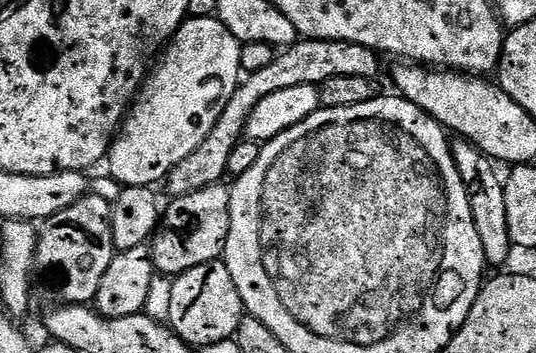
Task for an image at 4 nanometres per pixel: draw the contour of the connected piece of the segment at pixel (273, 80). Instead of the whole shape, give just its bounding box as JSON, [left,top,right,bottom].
[168,38,379,195]

